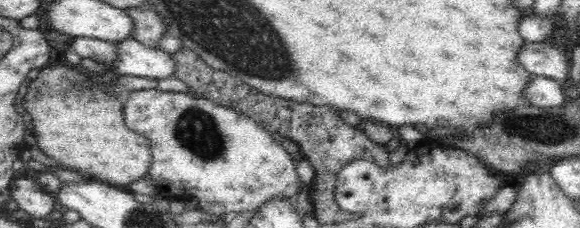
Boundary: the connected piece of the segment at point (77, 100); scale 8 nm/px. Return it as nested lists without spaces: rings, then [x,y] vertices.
[[[72,67],[46,68],[40,71],[37,79],[30,81],[22,103],[30,116],[38,150],[42,150],[48,158],[52,158],[64,169],[76,170],[89,178],[111,184],[113,187],[125,187],[148,172],[150,142],[146,141],[146,137],[142,137],[140,133],[130,132],[130,129],[126,128],[122,102],[108,100],[106,94],[94,88],[94,82],[96,80],[92,80],[92,75],[78,74],[76,70],[72,70]]]

